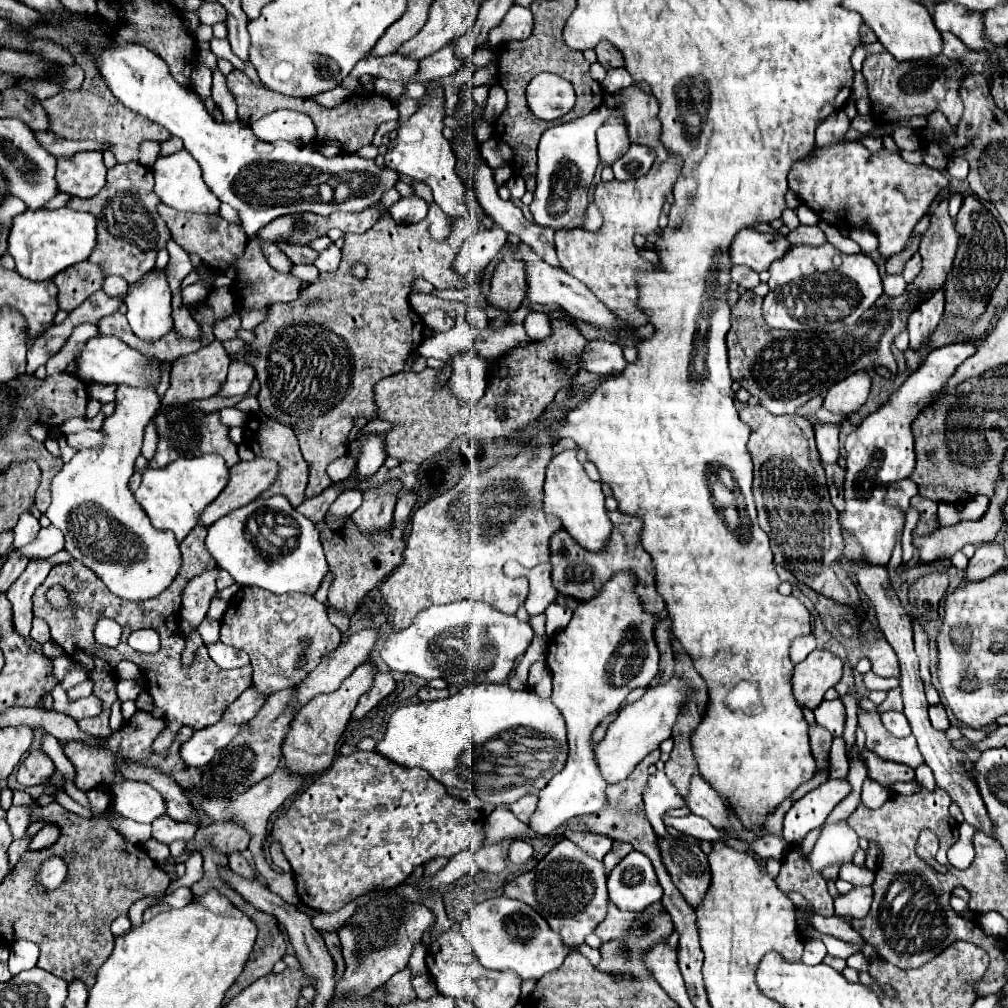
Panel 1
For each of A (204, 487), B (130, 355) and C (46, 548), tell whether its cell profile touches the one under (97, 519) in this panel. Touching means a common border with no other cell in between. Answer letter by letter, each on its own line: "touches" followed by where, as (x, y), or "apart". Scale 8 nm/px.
A: touches (150, 520)
B: touches (137, 387)
C: touches (61, 532)

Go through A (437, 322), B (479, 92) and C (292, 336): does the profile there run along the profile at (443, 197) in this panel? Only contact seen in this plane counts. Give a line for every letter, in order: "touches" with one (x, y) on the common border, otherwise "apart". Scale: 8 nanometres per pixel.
A: apart
B: apart
C: touches (457, 217)

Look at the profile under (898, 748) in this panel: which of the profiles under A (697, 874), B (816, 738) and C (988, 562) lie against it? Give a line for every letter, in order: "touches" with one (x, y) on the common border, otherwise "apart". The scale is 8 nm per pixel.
A: apart
B: apart
C: apart

